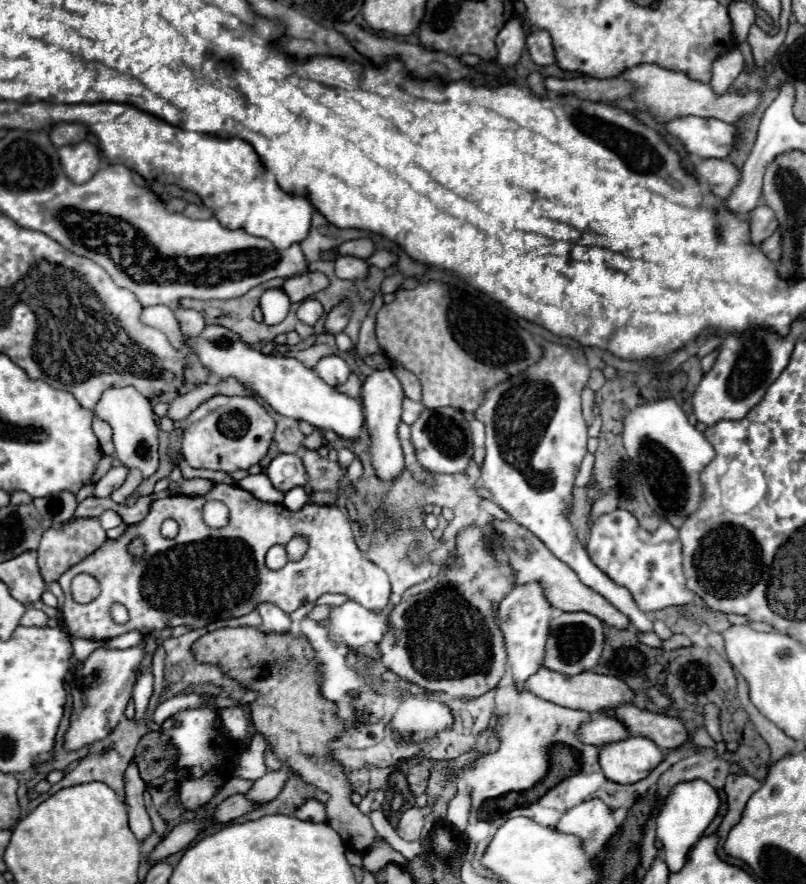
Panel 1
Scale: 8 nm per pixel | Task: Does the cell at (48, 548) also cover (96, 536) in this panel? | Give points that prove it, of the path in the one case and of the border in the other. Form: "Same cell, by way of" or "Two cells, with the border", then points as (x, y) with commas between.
Same cell, by way of (72, 544)

